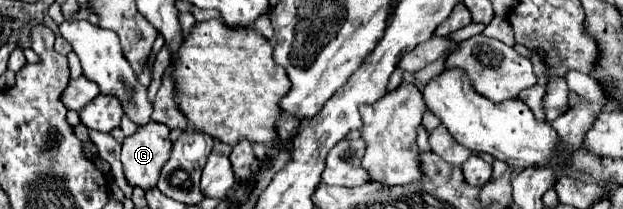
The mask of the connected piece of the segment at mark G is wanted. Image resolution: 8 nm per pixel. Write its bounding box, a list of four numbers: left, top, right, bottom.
[121,122,171,190]

